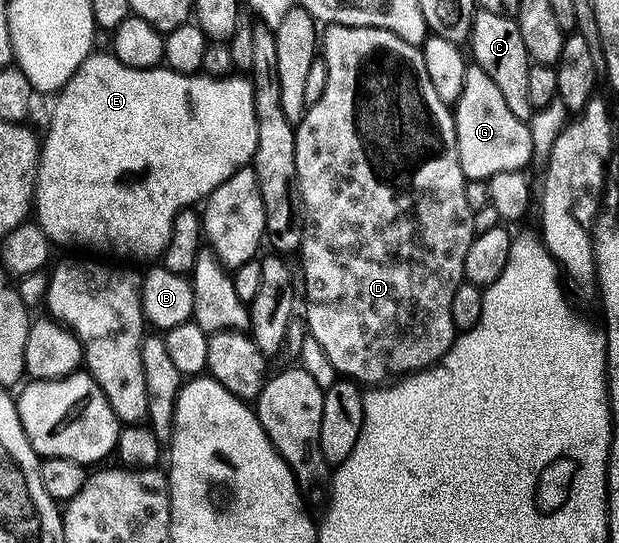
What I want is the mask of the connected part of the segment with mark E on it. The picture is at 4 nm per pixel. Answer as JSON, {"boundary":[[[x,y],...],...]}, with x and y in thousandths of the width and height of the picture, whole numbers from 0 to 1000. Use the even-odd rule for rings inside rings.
{"boundary":[[[147,99],[136,114],[136,122],[129,122],[129,129],[123,129],[123,136],[115,147],[107,153],[107,160],[99,169],[92,171],[90,184],[94,193],[87,199],[87,223],[81,228],[81,245],[71,250],[71,263],[68,269],[68,302],[61,309],[61,350],[58,355],[58,411],[69,420],[71,431],[81,442],[82,451],[94,453],[102,449],[103,455],[113,457],[121,449],[126,457],[152,457],[158,455],[165,464],[192,464],[197,471],[212,471],[216,479],[249,479],[242,483],[255,483],[267,473],[275,460],[275,448],[281,436],[281,424],[289,411],[288,396],[292,394],[299,383],[307,383],[312,376],[325,378],[328,370],[341,361],[346,352],[355,343],[362,343],[362,335],[368,335],[368,328],[375,328],[389,317],[393,309],[399,308],[409,297],[414,276],[417,274],[417,219],[414,217],[414,188],[410,186],[410,157],[402,145],[397,147],[389,136],[380,136],[363,144],[351,140],[334,140],[321,136],[317,140],[299,140],[289,133],[278,133],[267,123],[241,125],[239,129],[213,129],[213,122],[200,122],[200,114],[194,114],[181,99],[171,103],[158,103],[160,99]]]}

